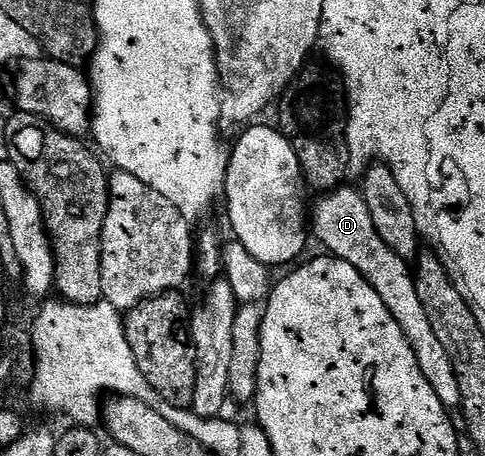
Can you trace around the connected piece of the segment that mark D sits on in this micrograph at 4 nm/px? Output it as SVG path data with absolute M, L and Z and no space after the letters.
M339 187L323 192L319 196L322 198L315 205L313 202L313 236L314 233L318 236L318 241L326 248L323 250L327 254L339 257L344 263L352 263L352 267L356 267L356 271L360 271L360 275L364 275L364 279L368 279L368 283L372 283L376 295L380 295L380 299L384 299L384 307L388 307L388 311L392 311L392 319L396 319L396 323L400 323L400 331L404 331L404 335L424 371L424 379L428 379L428 383L432 383L432 391L436 391L436 399L440 399L440 403L448 411L457 410L462 404L462 392L460 391L460 383L456 379L454 360L450 358L450 352L440 339L434 321L428 319L428 311L424 307L424 303L420 303L420 295L416 291L415 274L408 262L398 255L392 247L388 247L388 243L384 243L384 239L380 237L380 231L376 231L376 223L372 223L372 214L368 211L368 203L362 198L361 192L357 188L350 188Z

